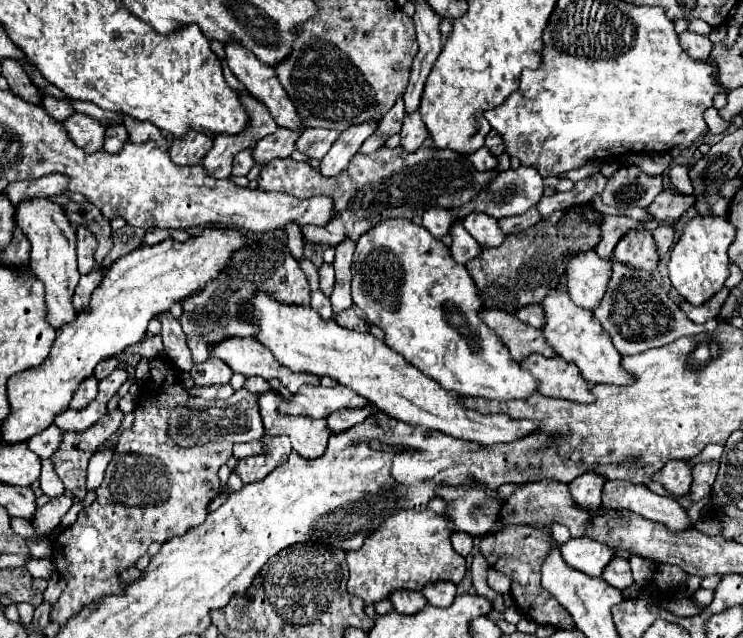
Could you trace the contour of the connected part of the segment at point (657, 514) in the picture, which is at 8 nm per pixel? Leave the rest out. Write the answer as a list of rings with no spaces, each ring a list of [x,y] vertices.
[[[606,481],[602,505],[606,509],[628,509],[640,513],[644,519],[664,523],[674,533],[692,527],[688,513],[676,499],[660,497],[648,487],[634,485],[630,481]]]

